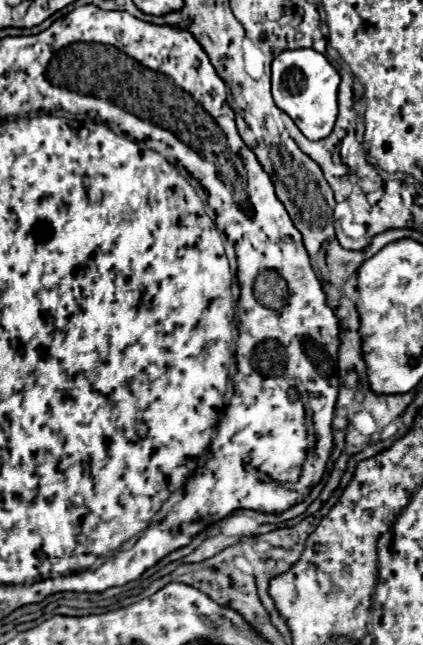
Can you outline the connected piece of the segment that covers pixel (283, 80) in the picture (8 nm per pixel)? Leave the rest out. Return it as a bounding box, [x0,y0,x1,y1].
[272,49,340,141]

